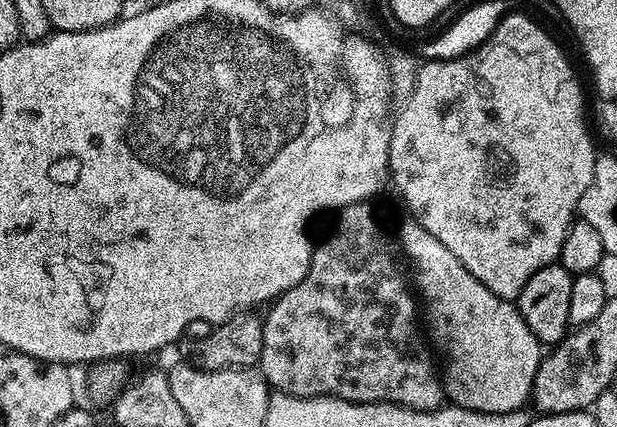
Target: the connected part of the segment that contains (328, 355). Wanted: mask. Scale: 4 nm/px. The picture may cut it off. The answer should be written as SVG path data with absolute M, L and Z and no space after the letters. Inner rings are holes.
M356 202L336 211L337 223L334 224L333 231L322 242L318 241L314 245L311 264L307 268L307 276L303 276L303 280L299 284L295 284L295 288L280 294L268 307L269 315L266 313L263 318L263 352L261 353L259 372L274 391L300 398L331 396L332 398L342 398L348 402L390 402L412 410L439 410L446 401L443 378L438 367L437 370L433 367L433 358L429 355L430 347L427 345L422 327L419 325L419 306L415 301L414 291L411 289L406 271L395 253L394 243L391 238L391 243L389 243L389 238L385 235L385 230L381 227L381 222L371 207L369 202Z

